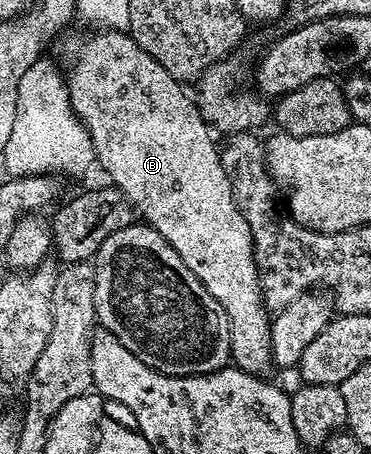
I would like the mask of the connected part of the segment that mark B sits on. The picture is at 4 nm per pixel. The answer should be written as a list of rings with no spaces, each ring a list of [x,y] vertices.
[[[97,29],[94,32],[94,35],[87,36],[74,49],[73,60],[69,63],[69,71],[67,70],[67,86],[69,89],[69,103],[73,107],[73,112],[81,118],[93,142],[93,153],[96,162],[99,164],[99,167],[101,163],[102,169],[109,174],[108,182],[112,186],[118,187],[129,198],[129,202],[135,208],[136,214],[148,226],[153,227],[155,233],[159,233],[159,237],[163,237],[163,241],[167,241],[167,245],[171,245],[171,249],[175,249],[175,253],[179,253],[179,257],[183,257],[183,265],[187,265],[187,269],[191,269],[191,273],[195,273],[195,277],[199,277],[199,281],[207,289],[207,293],[211,293],[211,297],[215,297],[223,305],[223,309],[229,318],[229,326],[233,332],[232,362],[241,371],[262,377],[268,376],[270,374],[268,371],[271,369],[274,370],[275,367],[273,351],[271,349],[271,315],[265,306],[265,301],[261,294],[261,276],[257,273],[257,262],[253,256],[251,229],[247,225],[243,213],[237,208],[237,202],[233,196],[233,180],[229,172],[223,169],[219,143],[213,140],[214,132],[201,115],[194,96],[190,92],[188,95],[181,88],[184,87],[182,80],[176,79],[171,73],[167,73],[167,69],[163,69],[163,65],[159,65],[159,61],[155,61],[155,57],[151,57],[151,53],[144,51],[133,40],[132,35],[125,31],[115,31],[112,29]]]

